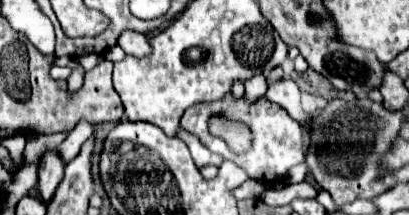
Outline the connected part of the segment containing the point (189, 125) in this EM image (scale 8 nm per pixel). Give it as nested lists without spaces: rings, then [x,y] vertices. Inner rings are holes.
[[[225,95],[223,99],[213,101],[213,103],[199,103],[199,105],[193,105],[193,107],[189,107],[189,109],[183,113],[183,117],[181,117],[181,127],[183,127],[185,131],[197,135],[209,151],[221,155],[223,159],[233,161],[233,163],[235,163],[237,167],[241,167],[251,179],[257,179],[257,181],[263,181],[263,183],[277,183],[277,181],[285,179],[287,171],[289,171],[293,165],[303,163],[303,159],[305,159],[305,153],[303,153],[303,149],[301,149],[301,145],[303,145],[303,143],[301,143],[301,141],[303,141],[301,125],[299,125],[293,117],[289,117],[289,113],[287,113],[281,105],[271,103],[271,101],[267,101],[265,97],[259,97],[259,99],[253,101],[253,103],[247,103],[245,95],[239,97],[239,99],[233,97],[233,95]],[[213,113],[223,113],[223,115],[227,115],[229,119],[239,119],[239,121],[243,121],[243,123],[253,131],[253,147],[251,147],[247,153],[243,153],[243,155],[235,155],[235,153],[227,147],[227,143],[225,143],[223,139],[211,135],[209,129],[207,129],[207,119],[209,119]]]

